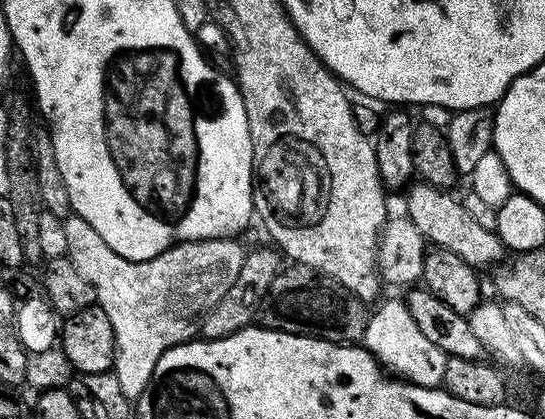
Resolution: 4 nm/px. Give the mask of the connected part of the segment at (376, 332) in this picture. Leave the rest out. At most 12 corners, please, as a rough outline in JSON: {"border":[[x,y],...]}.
{"border":[[405,300],[369,314],[361,344],[401,380],[441,386],[446,353]]}

